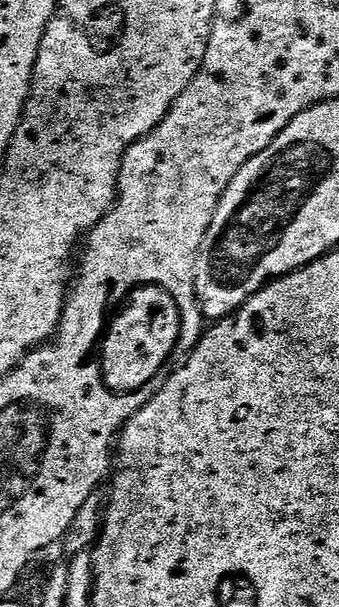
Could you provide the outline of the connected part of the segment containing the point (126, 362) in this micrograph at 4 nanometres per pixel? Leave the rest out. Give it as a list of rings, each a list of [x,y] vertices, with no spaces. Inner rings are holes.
[[[147,284],[137,285],[129,293],[123,306],[124,311],[116,319],[115,317],[111,319],[103,335],[98,365],[104,371],[104,383],[110,390],[115,394],[133,394],[136,390],[151,387],[153,385],[151,382],[159,376],[160,369],[163,366],[167,367],[170,359],[175,355],[176,345],[180,339],[180,309],[174,296],[170,296],[170,292],[166,292],[161,286]]]

